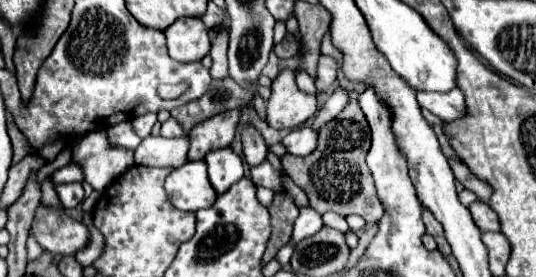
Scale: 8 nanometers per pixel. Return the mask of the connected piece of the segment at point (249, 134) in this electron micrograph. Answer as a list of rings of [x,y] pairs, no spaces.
[[[254,126],[244,128],[242,146],[244,146],[244,158],[246,158],[248,166],[258,166],[258,164],[266,162],[268,146],[266,146],[264,138],[260,136],[260,132]]]

